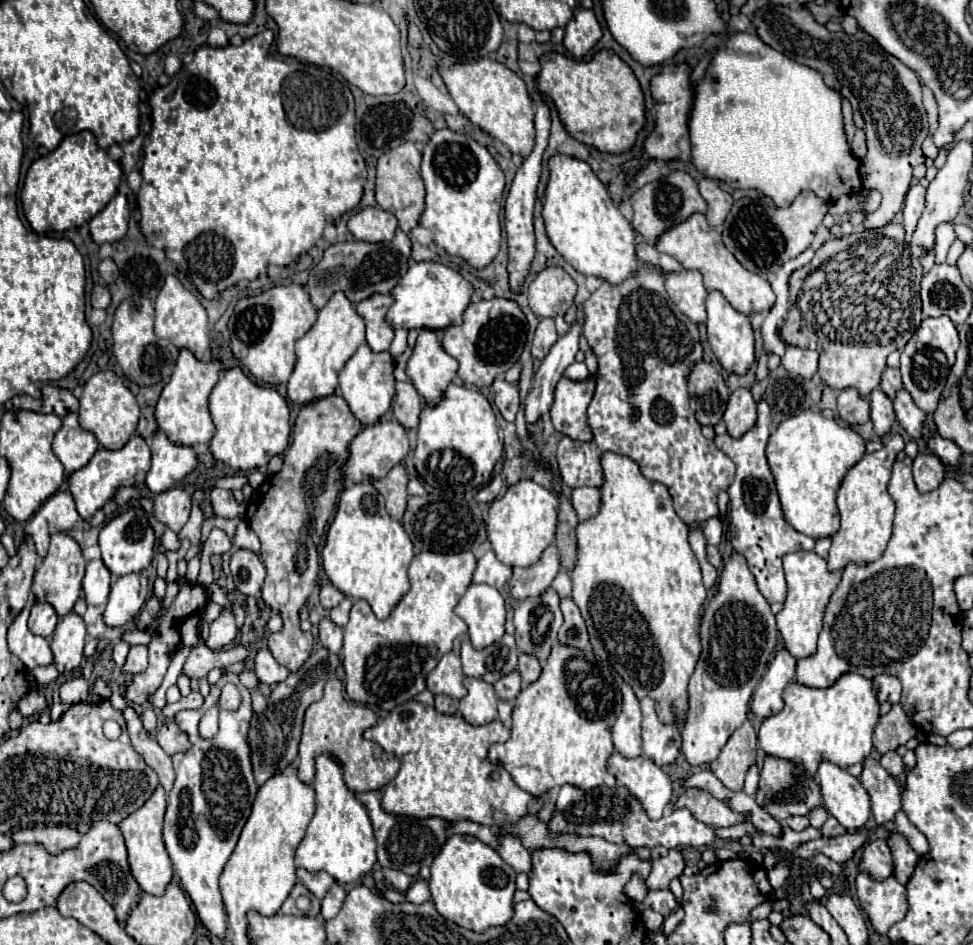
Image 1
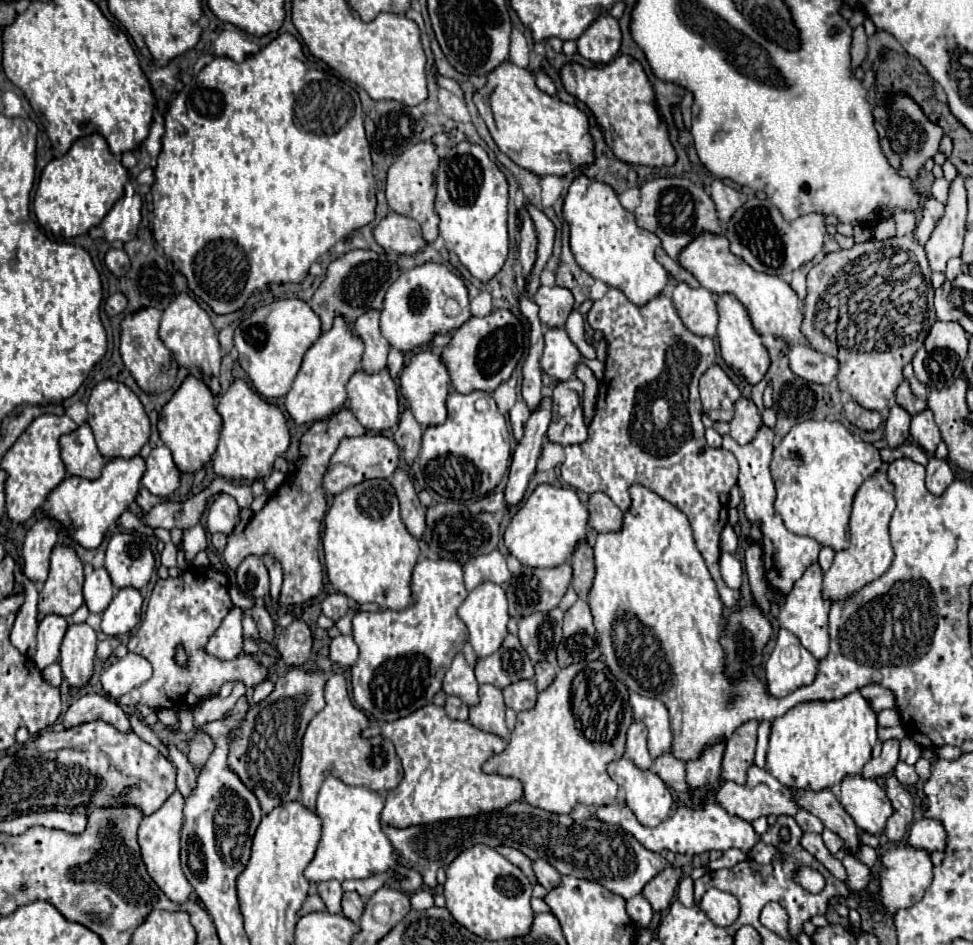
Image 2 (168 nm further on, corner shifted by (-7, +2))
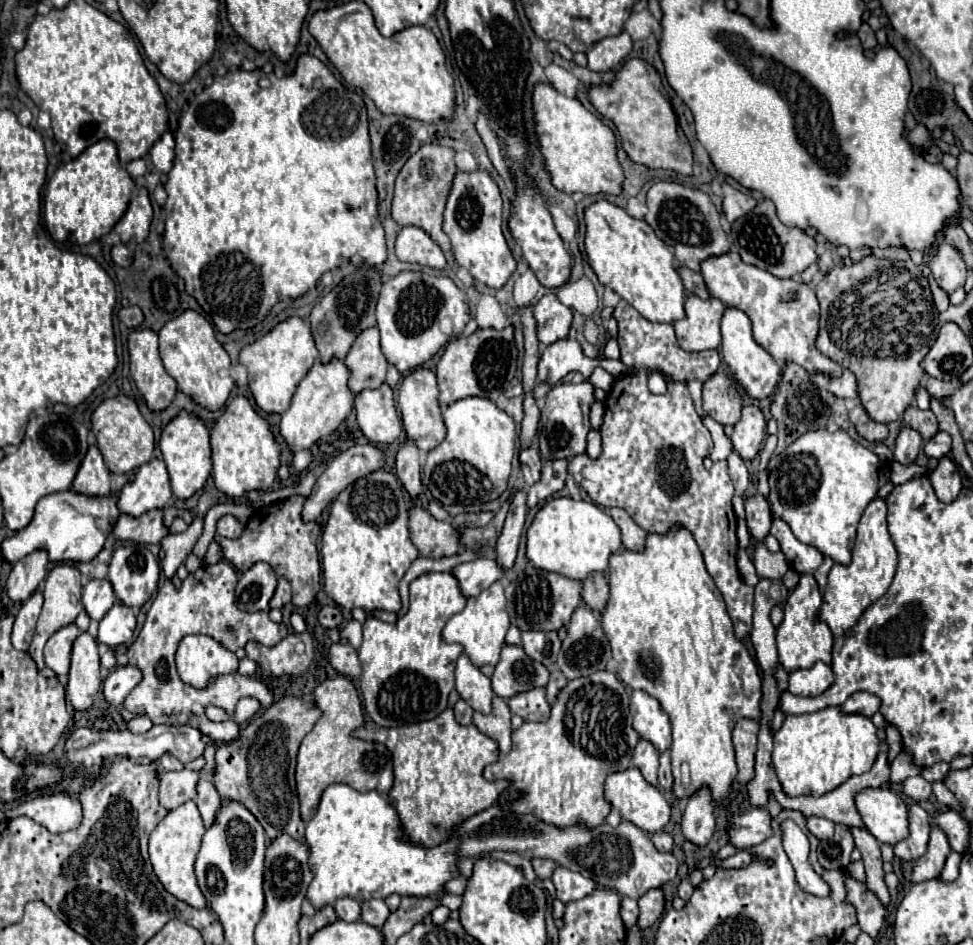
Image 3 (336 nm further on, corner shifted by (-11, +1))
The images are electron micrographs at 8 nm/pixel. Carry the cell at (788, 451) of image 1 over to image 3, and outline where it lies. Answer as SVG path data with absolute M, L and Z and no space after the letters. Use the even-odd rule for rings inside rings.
M817 429L817 431L807 431L801 435L797 441L793 441L783 453L779 453L779 465L769 473L769 505L773 517L783 519L793 535L801 543L809 543L817 547L823 555L831 557L835 563L849 563L851 559L851 549L855 541L855 531L859 517L867 503L877 497L879 487L883 487L889 481L887 467L879 461L879 457L851 439L847 431L837 429L835 433L829 433L827 429Z

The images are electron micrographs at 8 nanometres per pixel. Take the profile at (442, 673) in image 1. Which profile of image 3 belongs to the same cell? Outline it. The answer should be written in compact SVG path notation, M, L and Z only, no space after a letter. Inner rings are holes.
M465 653L457 659L455 681L461 699L465 699L475 711L479 713L491 711L491 699L495 695L491 689L491 681L471 663L471 659Z

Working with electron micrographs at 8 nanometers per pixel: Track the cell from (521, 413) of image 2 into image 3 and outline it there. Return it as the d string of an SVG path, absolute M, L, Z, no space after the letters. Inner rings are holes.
M535 445L521 449L519 453L519 461L521 461L521 471L525 477L525 485L533 485L539 479L539 471L541 471L541 457Z

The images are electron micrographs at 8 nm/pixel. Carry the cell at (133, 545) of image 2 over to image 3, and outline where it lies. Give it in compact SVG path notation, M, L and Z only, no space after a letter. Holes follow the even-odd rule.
M121 545L109 561L107 579L121 603L141 607L157 591L159 563L145 545Z

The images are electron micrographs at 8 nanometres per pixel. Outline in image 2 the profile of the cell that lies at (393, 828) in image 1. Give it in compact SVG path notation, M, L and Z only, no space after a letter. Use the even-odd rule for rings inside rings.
M525 800L513 802L503 810L495 810L489 814L477 814L461 820L445 820L429 826L411 826L405 830L397 830L391 826L383 826L387 838L391 840L397 856L405 868L419 870L423 874L425 886L435 892L437 888L437 870L449 866L461 852L473 848L475 844L485 844L491 848L511 846L521 850L531 860L545 860L555 866L563 876L575 876L599 882L613 894L629 900L641 894L643 886L659 874L669 862L641 846L629 832L619 826L601 822L601 820L583 820L577 822L571 816L549 814L545 810L537 810L529 806Z

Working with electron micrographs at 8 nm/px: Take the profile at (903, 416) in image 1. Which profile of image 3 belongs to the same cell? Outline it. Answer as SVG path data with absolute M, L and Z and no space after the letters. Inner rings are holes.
M937 431L937 433L933 435L933 439L929 439L929 441L923 443L923 451L925 451L927 457L935 457L935 459L947 455L947 453L951 451L951 439L949 439L949 433Z

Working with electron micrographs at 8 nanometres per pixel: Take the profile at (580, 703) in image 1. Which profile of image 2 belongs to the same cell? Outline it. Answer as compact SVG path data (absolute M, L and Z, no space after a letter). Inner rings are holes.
M579 662L557 672L553 684L537 696L533 710L517 714L517 726L511 732L507 748L483 764L485 774L501 774L521 780L523 798L541 810L571 814L575 804L607 806L615 802L617 784L607 774L607 764L619 760L625 752L625 734L633 722L629 694L623 682L613 678L609 668L597 662Z

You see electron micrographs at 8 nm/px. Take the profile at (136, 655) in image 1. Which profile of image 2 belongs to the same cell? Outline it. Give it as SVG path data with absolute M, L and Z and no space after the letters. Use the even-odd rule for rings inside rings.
M127 654L101 672L101 686L111 698L121 698L129 690L149 680L151 666L139 654Z

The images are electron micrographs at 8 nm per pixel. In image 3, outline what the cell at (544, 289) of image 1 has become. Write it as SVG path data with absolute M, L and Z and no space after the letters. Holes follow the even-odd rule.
M543 295L535 303L535 319L537 319L537 337L543 345L551 345L553 341L565 339L573 321L573 311L565 307L557 295Z

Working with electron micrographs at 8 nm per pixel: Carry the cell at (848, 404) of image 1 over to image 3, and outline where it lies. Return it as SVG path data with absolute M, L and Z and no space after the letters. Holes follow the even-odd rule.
M857 405L853 411L849 411L849 419L855 425L857 433L861 437L865 437L867 441L885 441L889 435L889 429L885 423L877 423L873 421L867 411L863 409L863 405Z

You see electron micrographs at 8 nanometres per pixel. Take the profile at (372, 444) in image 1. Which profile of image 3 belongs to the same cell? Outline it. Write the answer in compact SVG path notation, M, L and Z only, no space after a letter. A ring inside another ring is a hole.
M369 441L355 443L353 447L349 447L349 449L345 449L343 453L339 453L339 455L327 465L327 469L317 477L317 483L315 483L315 487L313 487L307 503L305 503L305 507L303 507L303 521L315 521L315 519L323 513L323 509L325 509L333 499L337 499L337 495L339 495L345 487L349 487L349 485L355 483L357 479L361 479L361 477L377 471L377 469L383 469L383 467L385 467L385 455L383 455L383 451L381 451L379 447L375 447L373 443L369 443Z

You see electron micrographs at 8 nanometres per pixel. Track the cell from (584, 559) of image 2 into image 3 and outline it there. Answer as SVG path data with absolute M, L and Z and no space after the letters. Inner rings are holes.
M599 571L589 573L589 577L583 581L583 603L593 611L603 611L607 599L609 599L609 585L607 577Z

